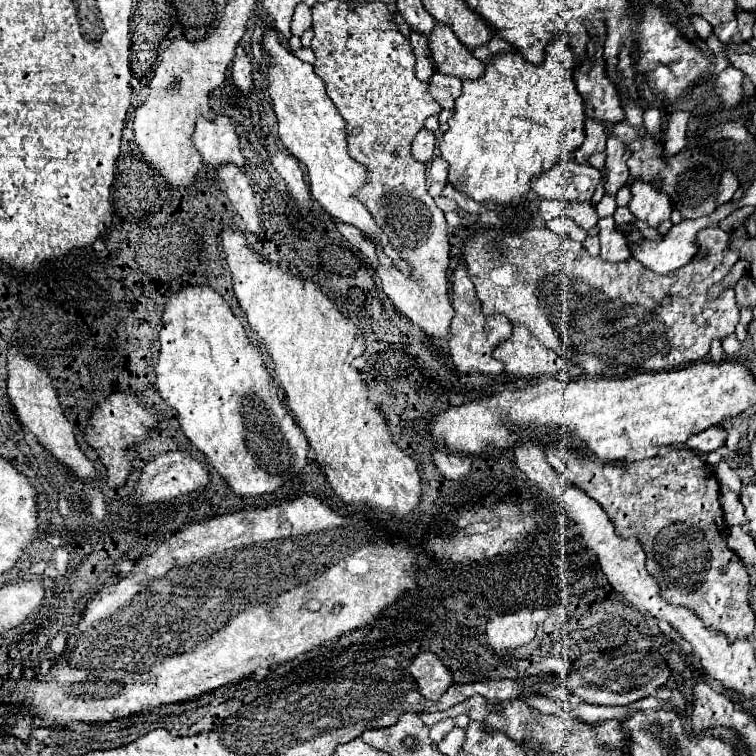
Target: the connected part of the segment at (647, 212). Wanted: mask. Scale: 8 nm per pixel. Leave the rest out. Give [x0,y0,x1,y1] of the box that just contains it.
[629,179,671,229]

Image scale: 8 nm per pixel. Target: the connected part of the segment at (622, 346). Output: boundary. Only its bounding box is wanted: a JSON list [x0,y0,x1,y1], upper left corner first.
[465,227,739,379]

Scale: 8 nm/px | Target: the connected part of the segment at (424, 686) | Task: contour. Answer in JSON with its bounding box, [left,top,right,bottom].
[407,653,453,701]

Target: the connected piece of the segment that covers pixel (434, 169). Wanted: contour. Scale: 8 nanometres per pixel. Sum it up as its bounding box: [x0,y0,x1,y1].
[429,157,447,183]

